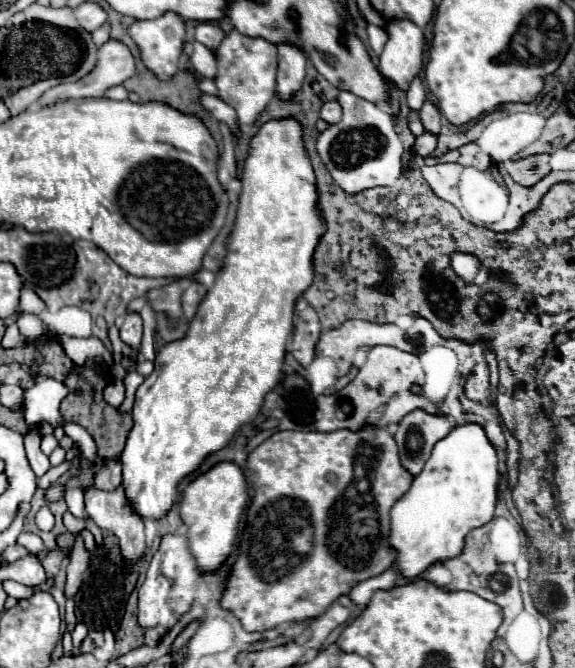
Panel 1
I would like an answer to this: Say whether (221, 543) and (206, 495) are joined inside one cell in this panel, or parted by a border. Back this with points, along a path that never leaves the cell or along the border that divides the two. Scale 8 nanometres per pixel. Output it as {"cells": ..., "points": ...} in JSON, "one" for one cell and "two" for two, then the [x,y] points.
{"cells":"one","points":[[217,518]]}

